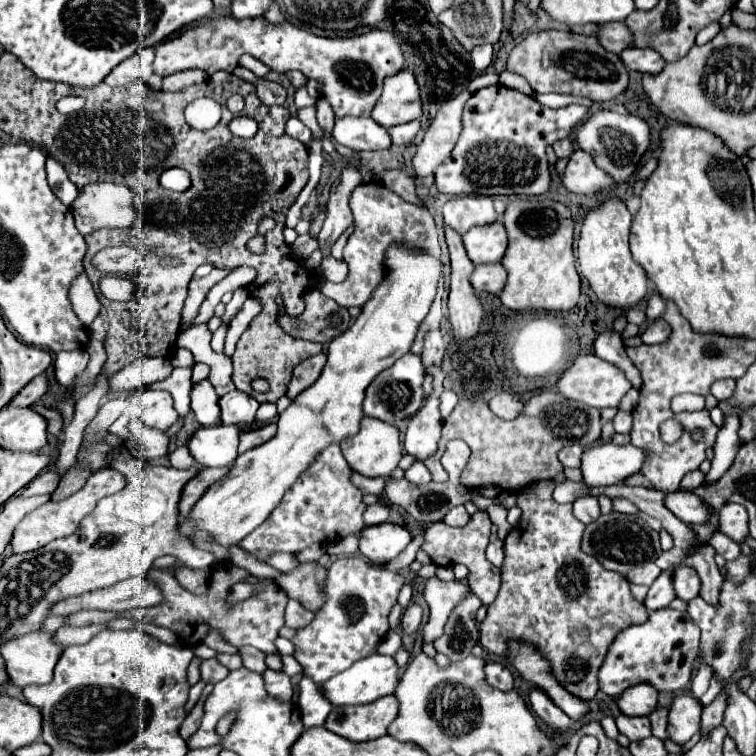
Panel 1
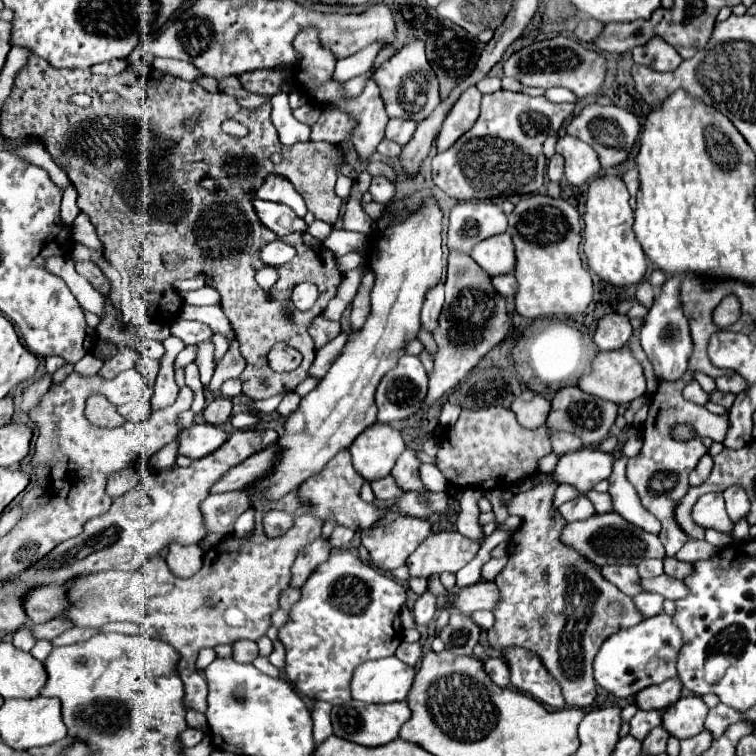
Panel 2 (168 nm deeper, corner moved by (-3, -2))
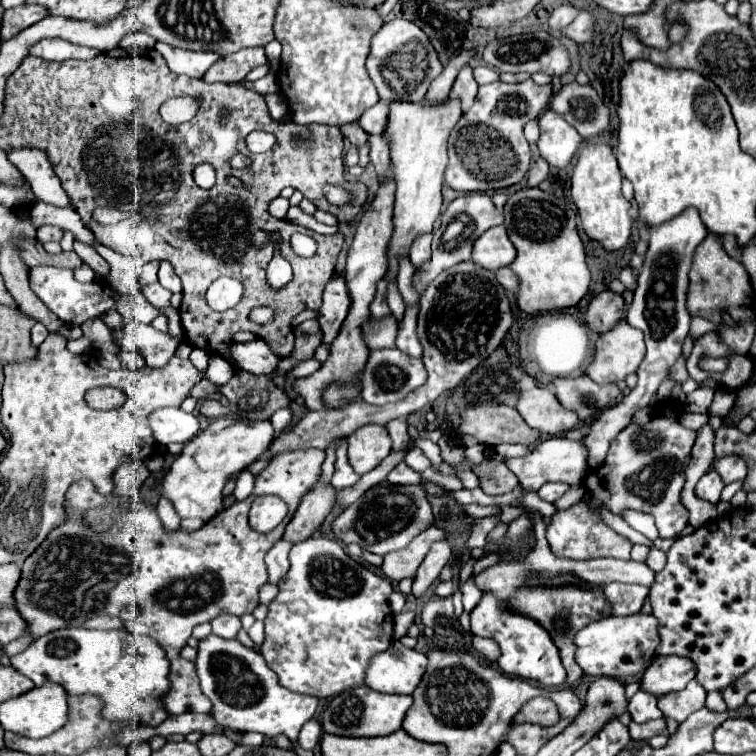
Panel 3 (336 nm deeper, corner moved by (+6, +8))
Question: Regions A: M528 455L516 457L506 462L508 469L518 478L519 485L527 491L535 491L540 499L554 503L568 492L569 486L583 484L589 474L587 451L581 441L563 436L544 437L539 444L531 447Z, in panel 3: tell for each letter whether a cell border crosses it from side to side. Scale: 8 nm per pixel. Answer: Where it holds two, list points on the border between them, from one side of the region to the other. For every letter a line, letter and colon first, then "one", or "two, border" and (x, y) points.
A: two, border (569, 485), (565, 482), (546, 481), (537, 489), (537, 492)

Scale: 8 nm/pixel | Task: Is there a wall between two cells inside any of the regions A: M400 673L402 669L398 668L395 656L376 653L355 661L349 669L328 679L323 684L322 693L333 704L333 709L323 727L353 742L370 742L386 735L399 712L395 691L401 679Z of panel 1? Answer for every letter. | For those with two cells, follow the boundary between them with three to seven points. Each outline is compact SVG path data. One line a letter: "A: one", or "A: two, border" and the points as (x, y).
A: two, border (394, 695), (387, 694), (370, 703), (333, 706)

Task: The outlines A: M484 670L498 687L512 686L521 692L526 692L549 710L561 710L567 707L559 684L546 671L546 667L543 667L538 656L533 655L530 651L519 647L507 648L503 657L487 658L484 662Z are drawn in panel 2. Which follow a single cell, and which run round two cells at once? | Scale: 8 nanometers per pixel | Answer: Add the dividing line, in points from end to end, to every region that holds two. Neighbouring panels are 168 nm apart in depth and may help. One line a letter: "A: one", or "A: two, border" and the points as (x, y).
A: two, border (503, 657), (508, 664), (510, 685)

